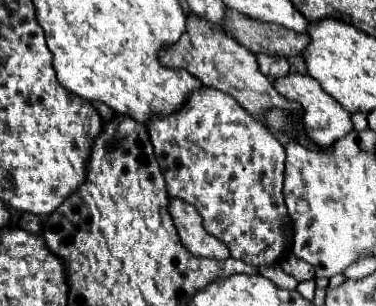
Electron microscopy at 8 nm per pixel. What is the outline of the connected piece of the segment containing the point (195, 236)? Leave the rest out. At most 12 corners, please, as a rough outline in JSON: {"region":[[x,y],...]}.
{"region":[[172,199],[170,215],[192,255],[224,261],[228,247],[204,231],[192,205]]}

